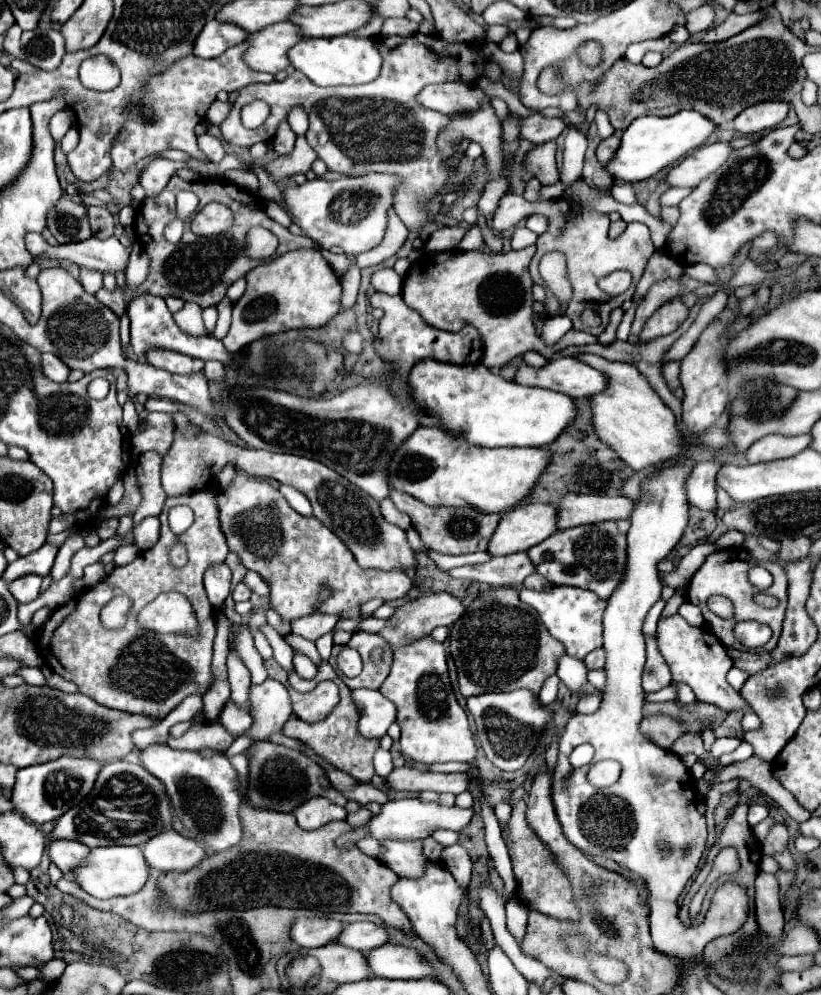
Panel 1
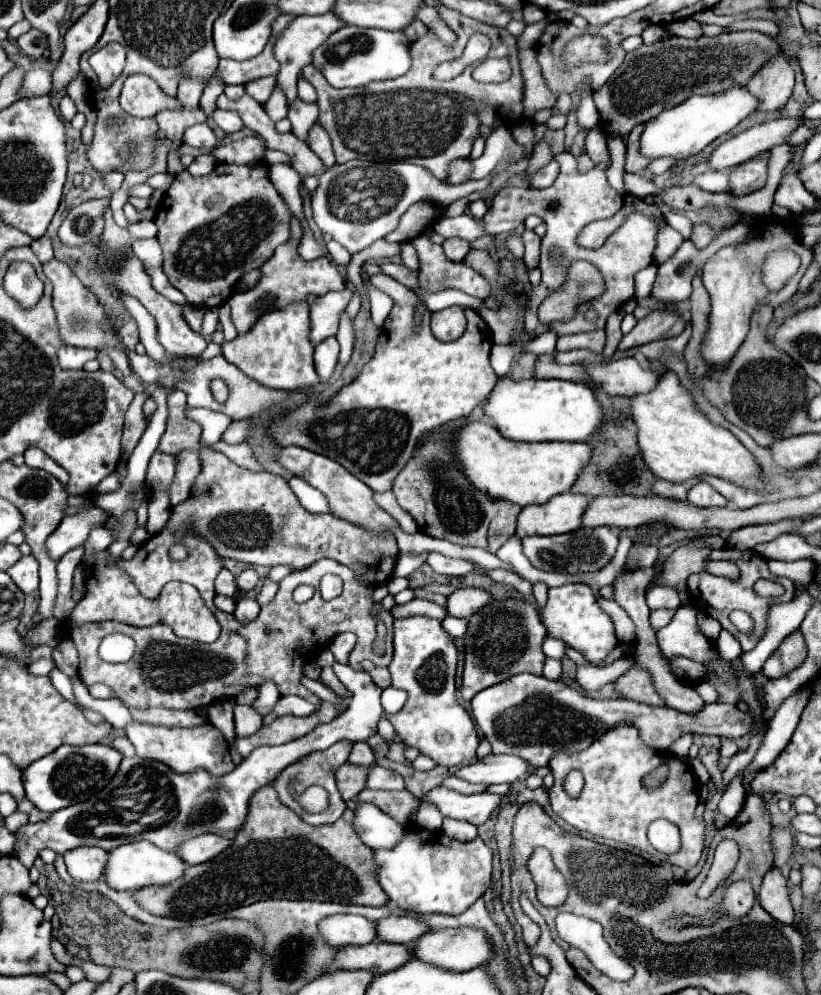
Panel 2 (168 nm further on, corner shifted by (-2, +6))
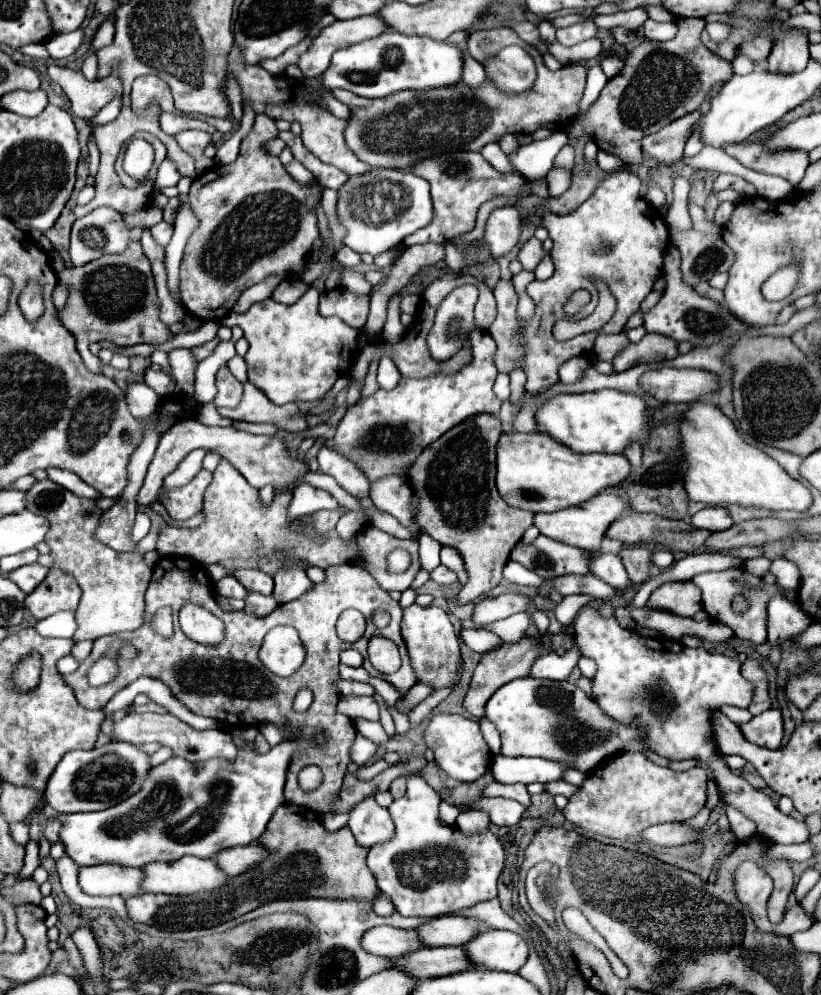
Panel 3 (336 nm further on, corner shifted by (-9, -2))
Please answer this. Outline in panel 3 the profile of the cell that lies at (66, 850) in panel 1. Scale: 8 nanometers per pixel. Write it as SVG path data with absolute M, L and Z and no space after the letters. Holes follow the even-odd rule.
M100 864L80 868L80 886L92 896L136 896L142 892L144 872L140 868Z

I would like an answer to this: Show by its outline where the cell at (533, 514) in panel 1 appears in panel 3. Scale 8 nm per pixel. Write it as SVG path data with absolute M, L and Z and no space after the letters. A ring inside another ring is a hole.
M602 492L598 496L594 496L592 500L584 502L582 506L574 506L574 508L566 508L566 510L558 510L552 514L534 514L534 526L540 530L540 534L560 540L564 544L582 548L582 550L600 550L600 542L606 538L606 530L608 526L618 520L626 510L628 510L628 502L622 500L616 494L608 494Z

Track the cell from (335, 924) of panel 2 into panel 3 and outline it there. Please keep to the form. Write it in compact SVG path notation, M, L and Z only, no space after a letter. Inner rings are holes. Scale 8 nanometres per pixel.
M394 926L372 928L362 936L362 946L366 950L374 950L376 956L398 958L422 948L416 930L402 930Z

